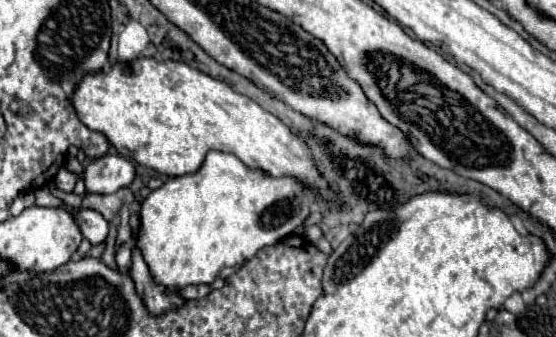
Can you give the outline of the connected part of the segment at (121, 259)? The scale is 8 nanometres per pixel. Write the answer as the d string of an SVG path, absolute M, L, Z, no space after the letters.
M122 244L116 252L116 262L118 262L120 272L128 272L128 258L130 258L130 246Z

